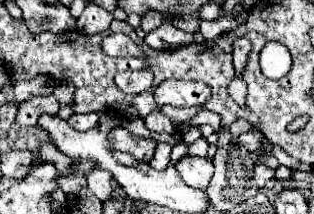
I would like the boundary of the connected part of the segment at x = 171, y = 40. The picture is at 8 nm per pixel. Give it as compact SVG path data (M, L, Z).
M164 22L160 24L158 28L154 28L152 32L148 32L144 36L144 42L150 46L150 48L156 48L156 50L174 50L176 46L182 46L182 44L192 44L194 38L192 34Z

